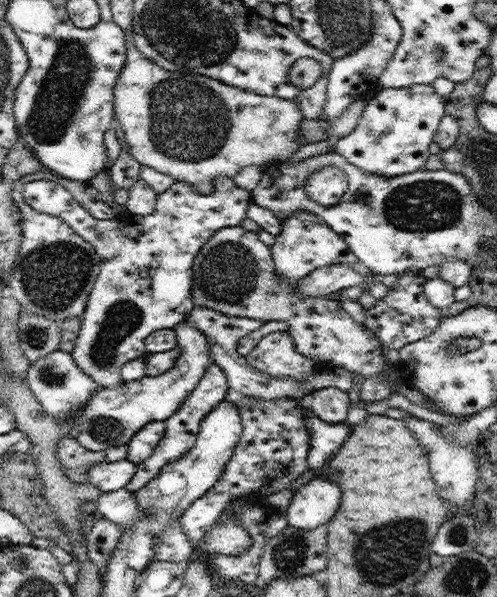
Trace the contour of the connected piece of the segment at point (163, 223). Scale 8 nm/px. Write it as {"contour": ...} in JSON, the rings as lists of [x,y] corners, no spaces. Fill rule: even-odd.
{"contour":[[[228,176],[214,178],[214,191],[202,195],[184,180],[175,180],[165,192],[157,194],[155,211],[151,215],[134,215],[125,212],[109,220],[90,215],[60,182],[36,180],[26,182],[22,188],[23,200],[39,212],[62,218],[82,239],[94,246],[100,263],[100,273],[89,294],[86,310],[81,315],[80,331],[72,357],[82,371],[96,380],[98,387],[114,388],[122,383],[122,366],[133,359],[146,357],[145,339],[154,331],[174,328],[182,323],[193,310],[193,263],[200,248],[223,227],[240,226],[247,217],[252,201],[251,191],[238,187]]]}

